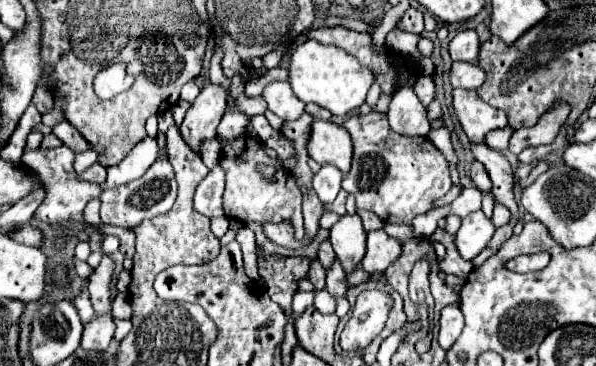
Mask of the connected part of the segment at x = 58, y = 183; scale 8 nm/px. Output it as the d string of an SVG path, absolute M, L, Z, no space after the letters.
M62 146L62 148L52 148L52 150L44 150L44 148L26 150L22 154L22 164L40 176L40 182L44 184L46 190L45 199L34 212L36 220L42 220L42 222L48 222L50 226L60 226L60 228L70 226L70 220L84 224L84 218L82 218L84 208L92 199L100 198L102 188L98 184L91 183L87 185L87 189L72 189L76 186L78 178L74 172L74 152L70 148Z

